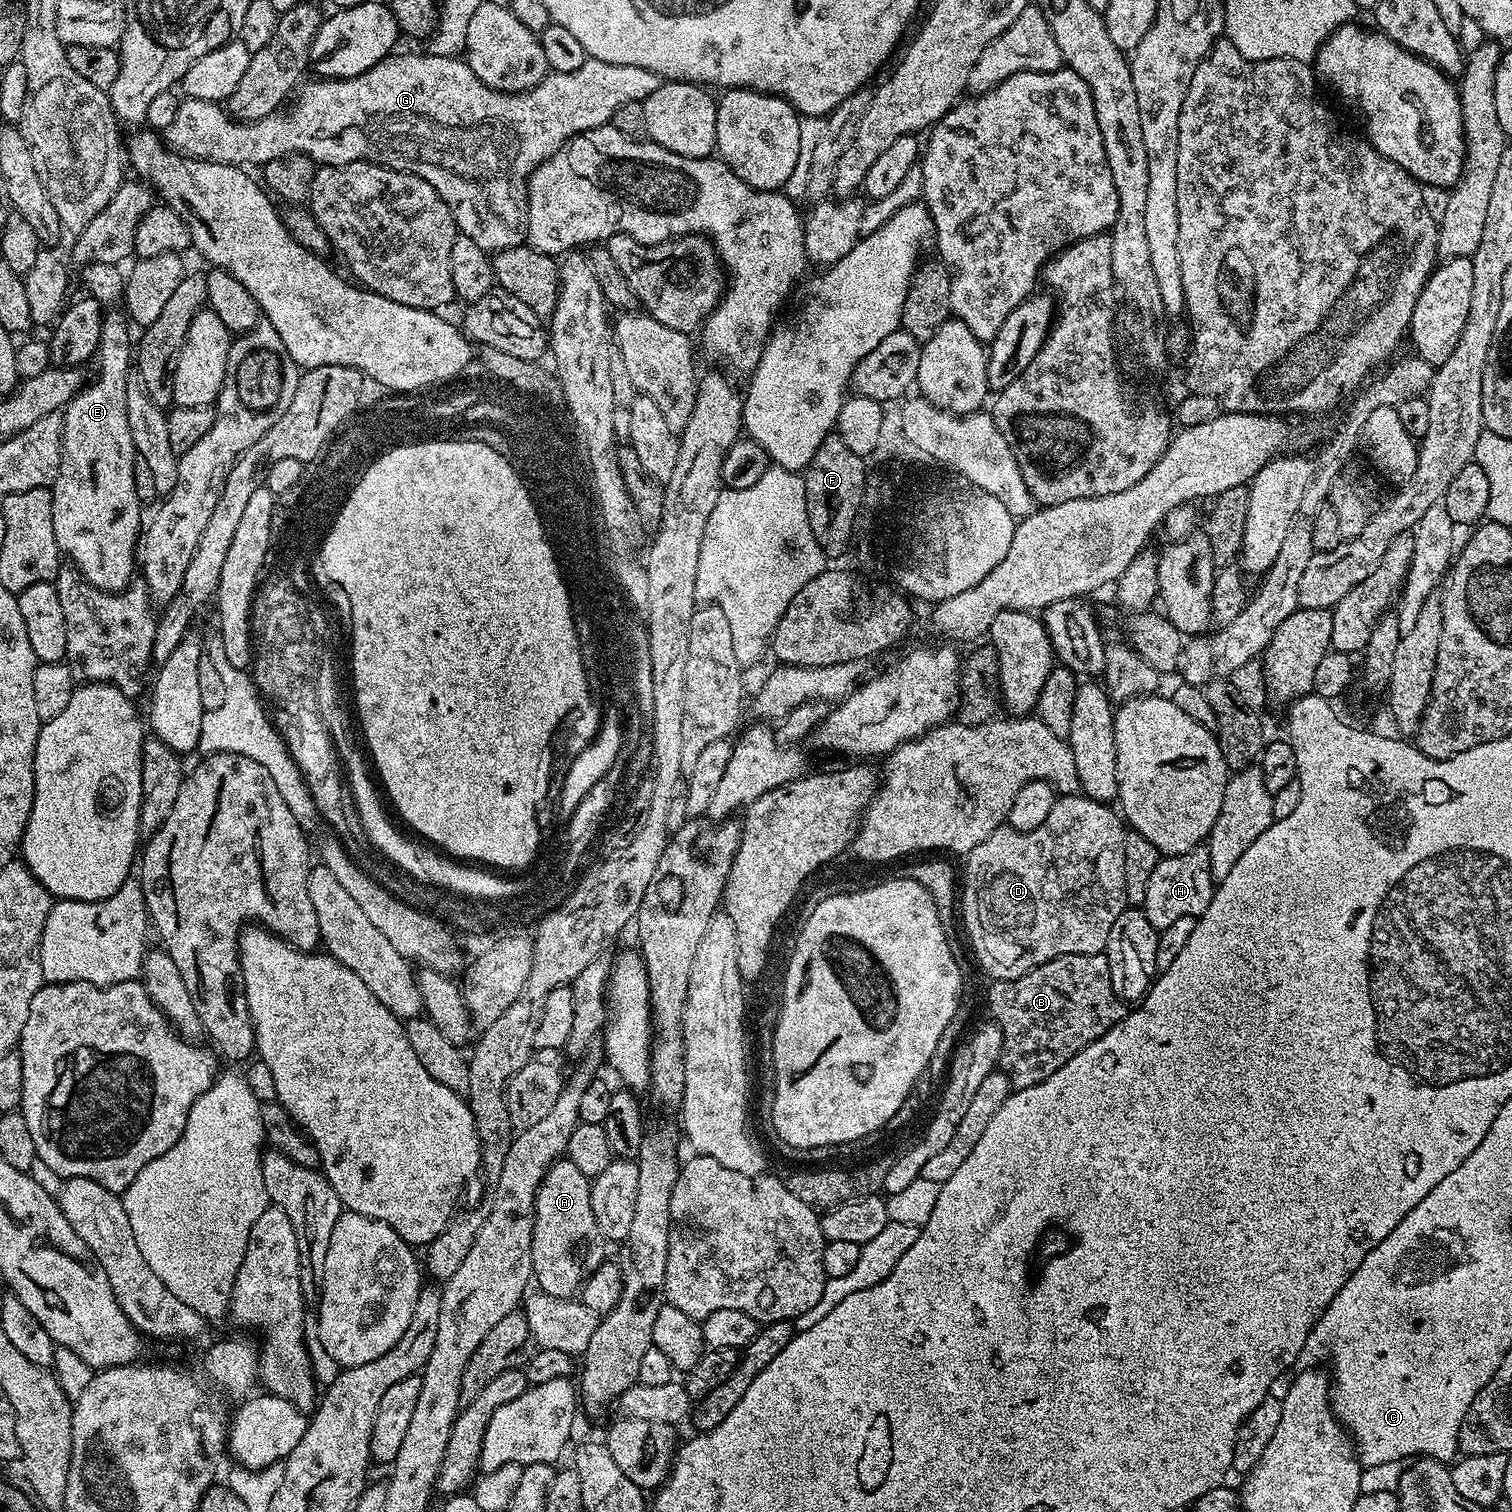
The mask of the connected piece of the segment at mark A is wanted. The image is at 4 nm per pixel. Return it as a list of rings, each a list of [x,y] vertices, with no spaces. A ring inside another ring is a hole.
[[[561,1158],[548,1169],[544,1180],[540,1184],[540,1193],[536,1196],[536,1225],[532,1235],[532,1274],[534,1284],[541,1293],[546,1296],[562,1296],[572,1298],[581,1291],[582,1285],[588,1279],[588,1275],[594,1269],[605,1263],[604,1247],[606,1241],[600,1235],[600,1227],[594,1218],[594,1210],[590,1206],[590,1187],[589,1177],[574,1166],[566,1158]]]

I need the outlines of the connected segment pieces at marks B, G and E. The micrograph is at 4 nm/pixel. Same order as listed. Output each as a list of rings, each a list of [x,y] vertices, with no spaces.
[[[1095,952],[1089,956],[1082,954],[1074,954],[1073,956],[1059,956],[1050,962],[1046,962],[1042,966],[1038,966],[1034,970],[1030,970],[1026,974],[1022,974],[1013,980],[997,980],[991,985],[993,988],[988,992],[988,1008],[992,1011],[991,1019],[1002,1030],[1004,1037],[1002,1038],[1002,1048],[1000,1050],[999,1071],[1004,1072],[1008,1076],[1013,1089],[1029,1088],[1038,1082],[1042,1082],[1046,1078],[1050,1078],[1050,1074],[1057,1072],[1070,1058],[1074,1058],[1074,1054],[1078,1054],[1086,1046],[1090,1046],[1090,1042],[1094,1042],[1098,1038],[1102,1038],[1102,1034],[1109,1032],[1115,1024],[1120,1023],[1126,1015],[1125,1001],[1121,1000],[1116,989],[1112,986],[1112,975],[1110,974],[1110,966],[1108,965],[1107,955]]]
[[[389,54],[383,60],[370,70],[363,72],[361,76],[349,76],[347,78],[316,78],[313,84],[305,83],[299,89],[295,97],[296,105],[292,112],[283,116],[283,111],[277,110],[261,120],[242,121],[233,118],[219,103],[211,100],[189,100],[181,99],[177,106],[177,114],[174,122],[171,122],[168,129],[162,132],[163,139],[167,147],[173,152],[179,152],[182,156],[191,156],[194,160],[209,160],[219,164],[234,164],[237,166],[249,166],[248,164],[257,164],[263,166],[270,163],[271,160],[277,160],[280,157],[291,153],[299,153],[301,150],[308,150],[311,144],[324,144],[325,165],[329,164],[349,164],[355,160],[367,160],[370,164],[382,164],[385,168],[393,168],[399,172],[409,172],[434,186],[434,190],[446,202],[450,214],[456,219],[456,227],[466,238],[478,242],[478,246],[483,252],[495,254],[506,250],[507,248],[516,248],[525,243],[528,238],[528,179],[539,164],[548,160],[558,149],[560,149],[567,140],[574,136],[579,136],[581,132],[588,132],[591,128],[605,127],[611,121],[614,110],[626,102],[643,102],[654,90],[658,90],[662,83],[661,77],[656,73],[646,70],[642,66],[626,66],[625,64],[611,64],[605,60],[585,59],[578,70],[570,74],[549,71],[538,86],[534,86],[529,92],[500,92],[492,88],[489,84],[484,84],[474,74],[474,70],[463,59],[457,57],[436,57],[429,54],[422,56],[396,56]]]
[[[109,311],[104,317],[104,325],[101,328],[100,345],[94,355],[94,363],[96,362],[96,381],[85,383],[77,392],[76,396],[68,403],[67,408],[63,409],[64,429],[62,430],[62,438],[60,439],[60,473],[56,476],[56,483],[51,485],[52,494],[52,521],[54,522],[54,538],[58,542],[61,553],[65,557],[68,556],[77,572],[84,577],[88,583],[93,584],[96,588],[100,588],[103,592],[123,592],[134,579],[134,573],[138,568],[138,541],[142,536],[142,524],[136,519],[142,511],[138,494],[135,493],[134,482],[134,462],[137,456],[136,447],[130,438],[130,424],[126,422],[126,382],[128,381],[128,373],[130,365],[134,360],[134,348],[130,343],[128,345],[128,328],[129,321],[126,319],[125,313]]]

